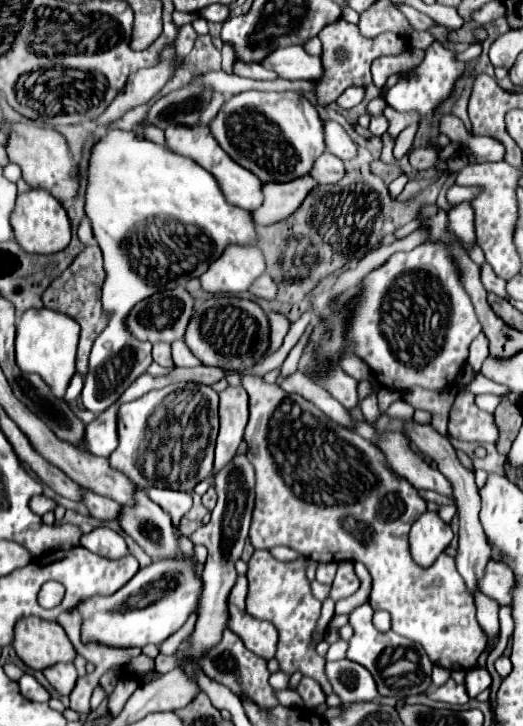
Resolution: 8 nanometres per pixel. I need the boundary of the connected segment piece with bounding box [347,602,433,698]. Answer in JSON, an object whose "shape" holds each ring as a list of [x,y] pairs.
{"shape":[[[369,602],[361,604],[349,614],[349,623],[354,633],[349,640],[347,658],[359,662],[373,674],[381,696],[407,698],[413,694],[423,694],[431,684],[431,670],[433,670],[433,662],[427,658],[425,650],[421,648],[421,644],[415,644],[413,640],[403,638],[395,632],[387,632],[387,634],[377,632],[371,622],[371,616],[373,616],[373,608],[369,606]]]}

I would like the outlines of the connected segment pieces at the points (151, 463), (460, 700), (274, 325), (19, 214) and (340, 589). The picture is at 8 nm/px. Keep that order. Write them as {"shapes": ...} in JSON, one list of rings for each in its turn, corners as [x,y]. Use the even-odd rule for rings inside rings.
{"shapes":[[[[191,382],[171,384],[161,390],[147,392],[133,402],[121,404],[117,420],[119,448],[115,448],[115,452],[111,452],[109,456],[111,468],[123,472],[129,480],[143,488],[169,486],[173,490],[191,490],[199,480],[211,474],[211,452],[215,448],[215,436],[219,432],[217,404],[219,396],[211,386]],[[207,416],[211,420],[211,428],[207,428]],[[193,456],[197,460],[193,460]],[[197,462],[201,462],[201,466],[197,466]],[[189,466],[191,470],[197,470],[197,474],[187,474],[185,480],[173,480],[175,474],[185,474],[185,468],[189,470]]],[[[447,680],[447,684],[439,686],[439,688],[431,688],[427,692],[427,696],[431,700],[439,700],[439,702],[449,702],[449,704],[467,704],[469,696],[465,690],[465,684],[457,684],[455,680]]],[[[267,312],[267,316],[269,316],[269,320],[271,320],[271,350],[267,352],[267,356],[269,356],[271,352],[275,352],[275,350],[283,344],[283,338],[285,338],[285,334],[289,332],[291,322],[289,322],[289,318],[287,318],[285,314],[281,314],[281,312]]],[[[27,190],[17,196],[15,210],[11,212],[11,228],[17,244],[31,254],[55,254],[67,248],[71,240],[71,224],[63,204],[47,190]]],[[[339,562],[337,576],[333,580],[329,596],[337,602],[341,598],[347,598],[347,596],[355,594],[357,590],[359,590],[359,578],[357,578],[357,574],[353,570],[353,562]]]]}

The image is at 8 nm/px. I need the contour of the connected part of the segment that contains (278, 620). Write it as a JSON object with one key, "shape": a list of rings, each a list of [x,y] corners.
{"shape":[[[255,550],[247,570],[249,592],[245,604],[247,604],[247,614],[251,614],[257,620],[267,620],[277,628],[279,640],[275,658],[279,660],[279,670],[289,676],[293,672],[301,672],[303,676],[313,678],[329,696],[331,684],[325,678],[326,660],[315,652],[315,638],[313,638],[317,630],[317,620],[321,616],[321,602],[313,598],[305,572],[307,572],[305,558],[279,562],[267,550]]]}

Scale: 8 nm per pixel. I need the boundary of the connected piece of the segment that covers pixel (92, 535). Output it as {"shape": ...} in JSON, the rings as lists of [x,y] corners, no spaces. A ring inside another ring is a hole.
{"shape":[[[101,526],[101,528],[95,528],[93,532],[83,534],[81,546],[89,548],[91,552],[95,552],[99,556],[111,558],[111,560],[119,560],[129,554],[123,536],[119,536],[117,532],[113,532],[107,526]]]}

